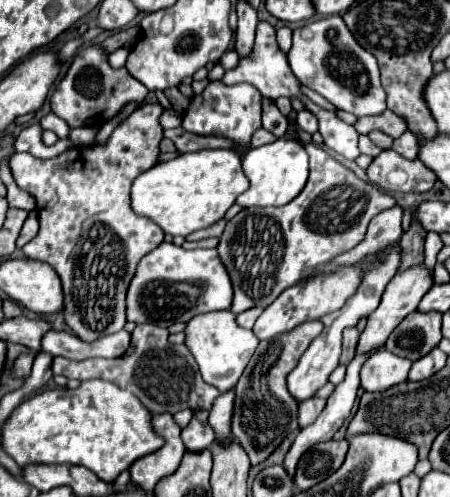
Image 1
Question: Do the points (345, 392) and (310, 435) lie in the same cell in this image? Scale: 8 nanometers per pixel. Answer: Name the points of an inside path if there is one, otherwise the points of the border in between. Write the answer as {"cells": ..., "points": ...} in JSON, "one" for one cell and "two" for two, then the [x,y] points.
{"cells":"one","points":[[330,416]]}

